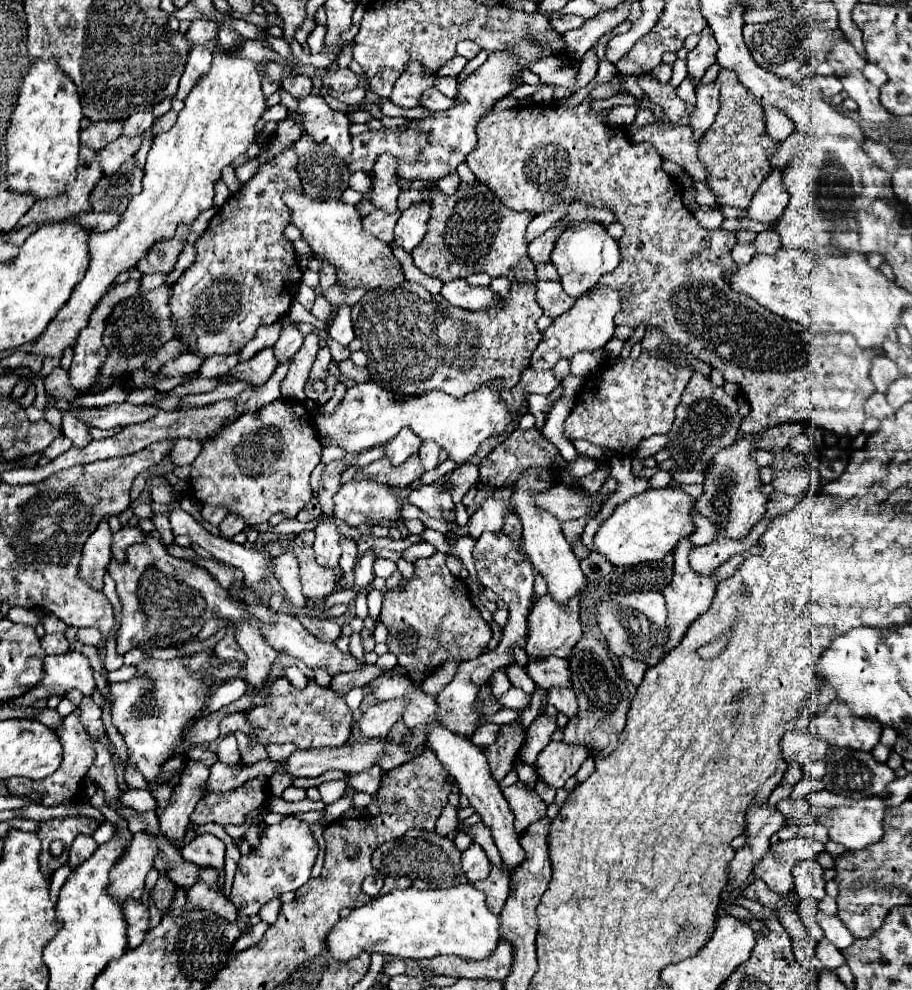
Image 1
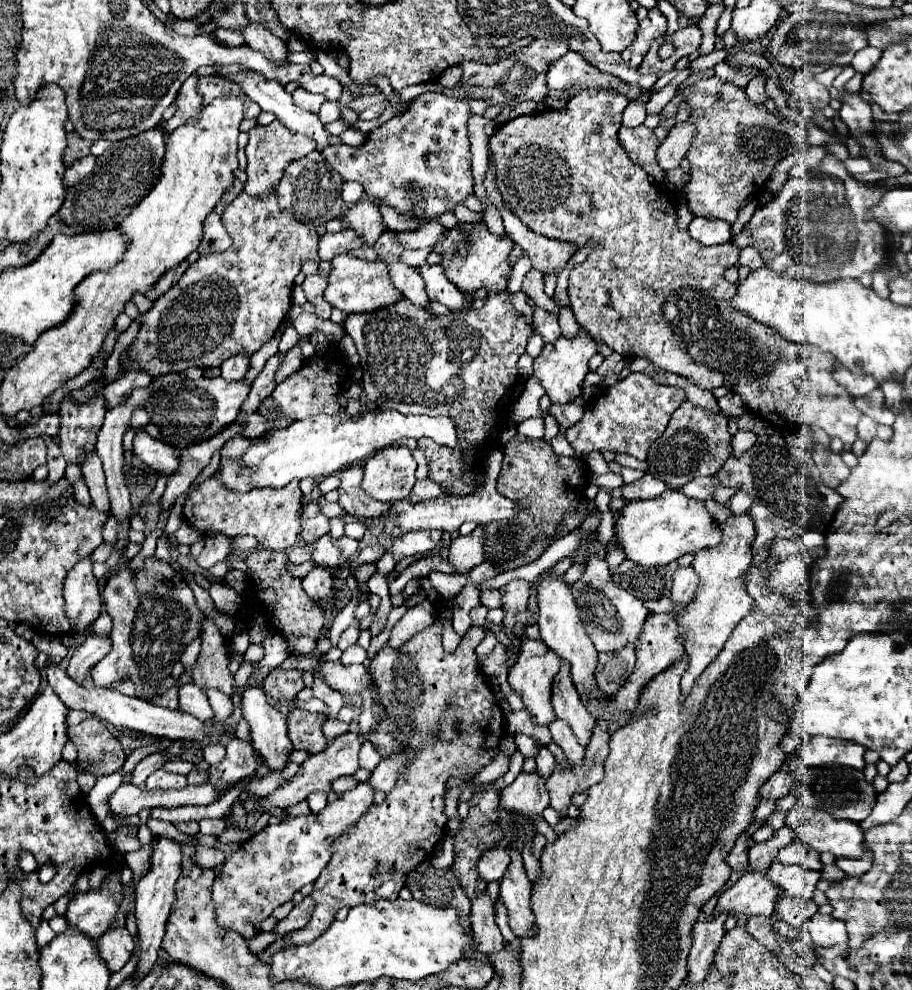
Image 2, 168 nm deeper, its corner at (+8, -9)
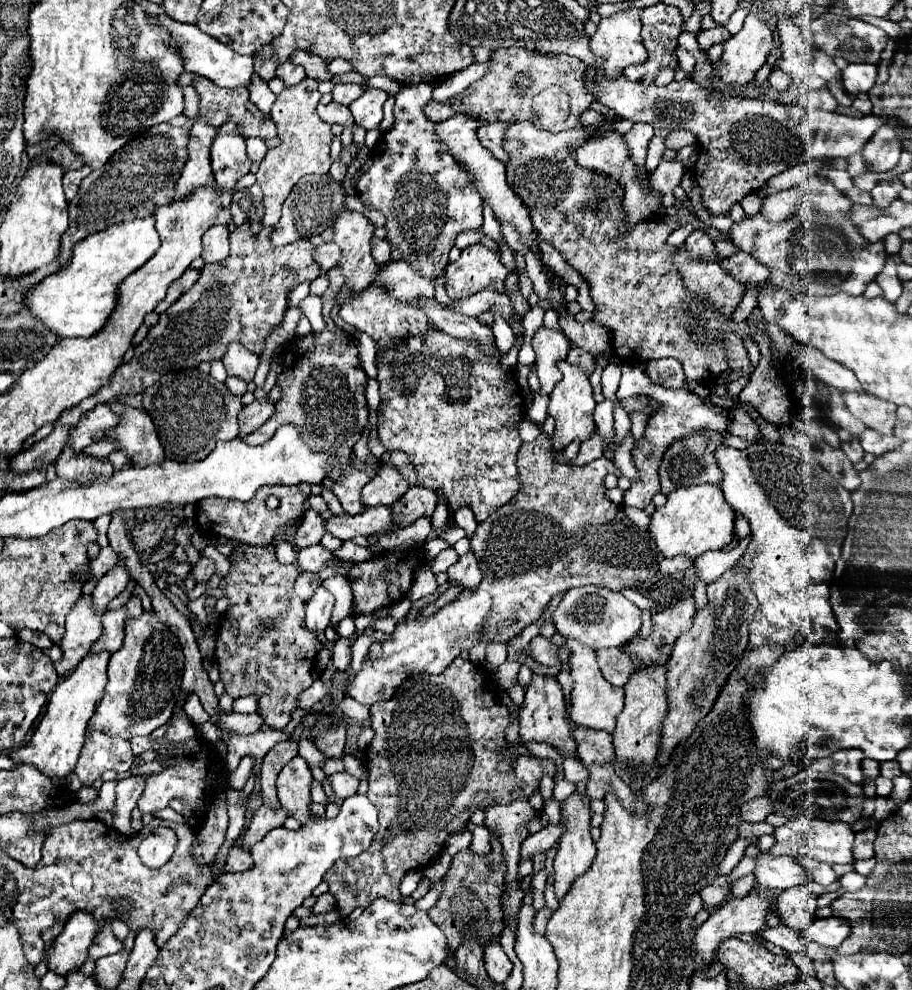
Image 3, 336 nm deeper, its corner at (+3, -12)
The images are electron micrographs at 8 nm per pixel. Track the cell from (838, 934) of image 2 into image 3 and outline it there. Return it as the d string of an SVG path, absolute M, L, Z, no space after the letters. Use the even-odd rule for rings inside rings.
M839 916L829 918L815 918L807 930L803 932L807 938L825 944L825 946L839 946L849 936L849 920Z

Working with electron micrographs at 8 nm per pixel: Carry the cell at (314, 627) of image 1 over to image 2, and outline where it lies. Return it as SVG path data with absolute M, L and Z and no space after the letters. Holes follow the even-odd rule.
M286 637L288 641L288 649L290 653L300 653L300 655L308 655L316 649L316 641L310 637Z

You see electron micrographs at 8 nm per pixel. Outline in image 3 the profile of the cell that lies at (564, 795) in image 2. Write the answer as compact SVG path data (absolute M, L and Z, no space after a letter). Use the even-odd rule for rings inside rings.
M571 794L569 798L565 798L565 802L561 802L561 822L559 822L559 826L563 828L563 834L561 834L555 864L553 864L557 898L561 898L569 890L573 878L581 876L591 866L591 862L597 854L597 850L593 846L593 840L591 840L591 834L589 834L589 818L591 818L591 812L589 812L589 806L583 800L583 796Z

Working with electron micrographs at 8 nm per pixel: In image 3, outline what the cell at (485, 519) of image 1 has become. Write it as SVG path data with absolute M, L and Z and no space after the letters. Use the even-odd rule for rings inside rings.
M471 550L465 556L461 556L455 562L455 566L451 566L447 570L447 574L449 574L449 580L461 582L465 588L475 588L481 582L481 570L479 570L477 558Z

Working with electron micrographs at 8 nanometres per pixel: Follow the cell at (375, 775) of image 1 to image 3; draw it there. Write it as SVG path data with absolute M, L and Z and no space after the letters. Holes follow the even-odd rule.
M341 772L341 774L331 776L331 786L333 786L333 792L337 796L337 802L343 802L345 798L357 794L359 780L353 778L349 772Z

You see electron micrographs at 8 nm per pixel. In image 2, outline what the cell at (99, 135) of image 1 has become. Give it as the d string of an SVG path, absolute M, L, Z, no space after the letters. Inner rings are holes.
M68 133L66 135L66 139L68 139L68 145L66 145L66 151L64 151L64 165L68 167L68 165L72 165L74 161L78 161L78 159L82 159L82 157L86 157L88 153L90 153L90 147L92 147L92 143L88 143L88 141L84 141L84 139L80 139L78 137L78 133Z

